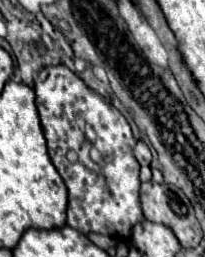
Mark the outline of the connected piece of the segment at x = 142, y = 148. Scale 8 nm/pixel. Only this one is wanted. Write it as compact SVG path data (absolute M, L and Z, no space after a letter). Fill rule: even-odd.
M137 141L137 145L135 145L135 159L143 167L143 181L151 179L151 175L147 175L149 173L149 163L151 163L151 151L143 141Z

